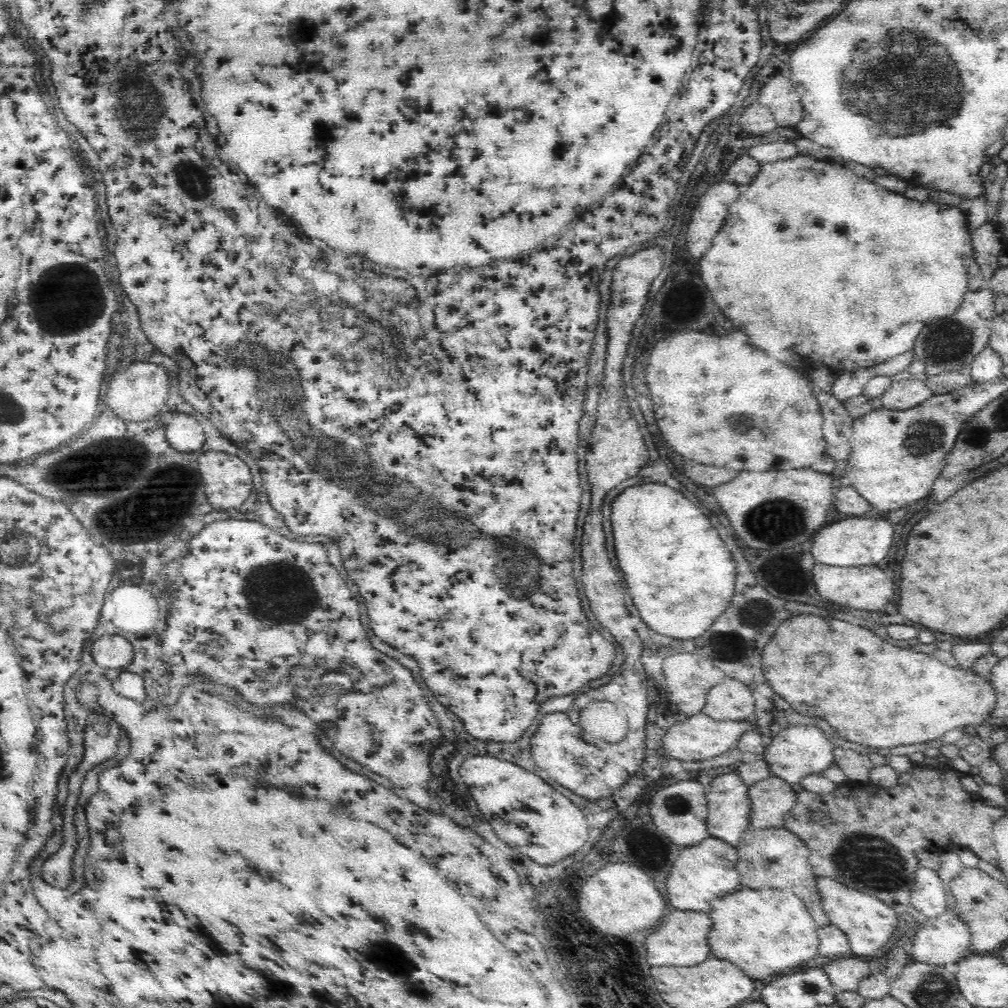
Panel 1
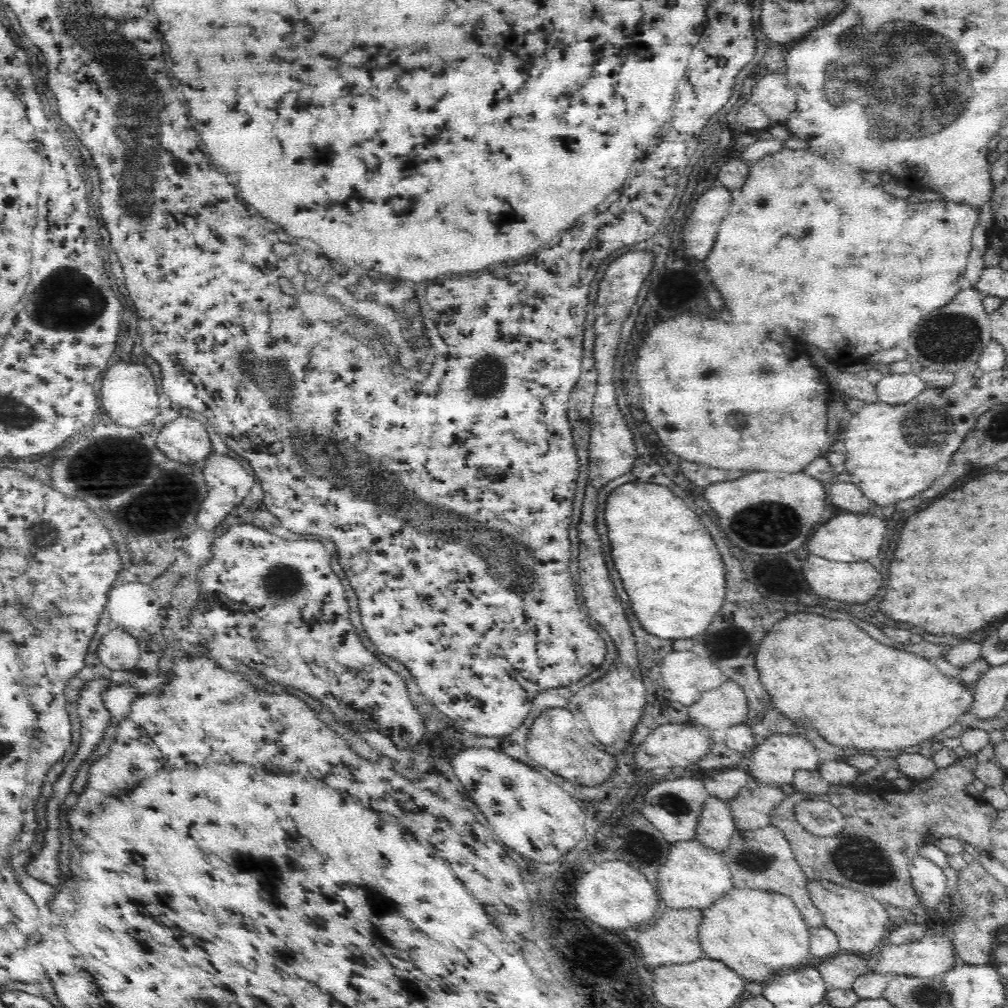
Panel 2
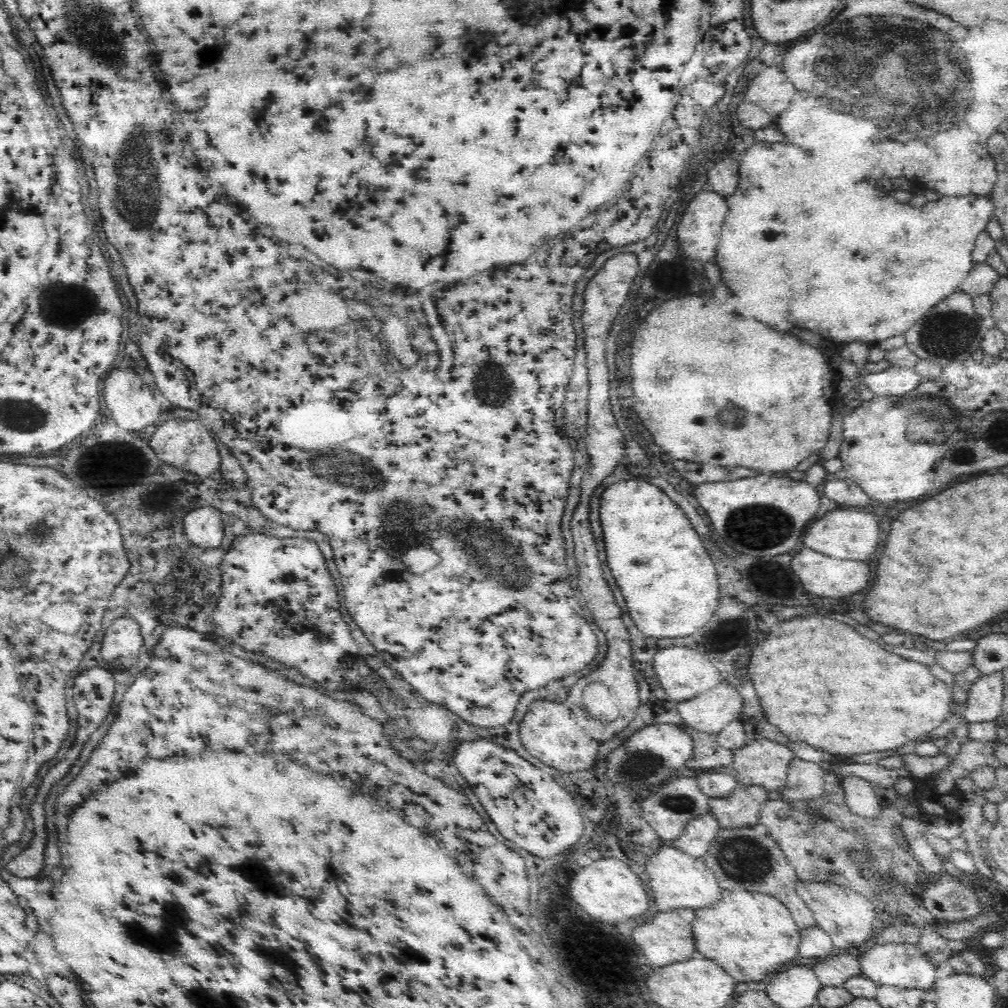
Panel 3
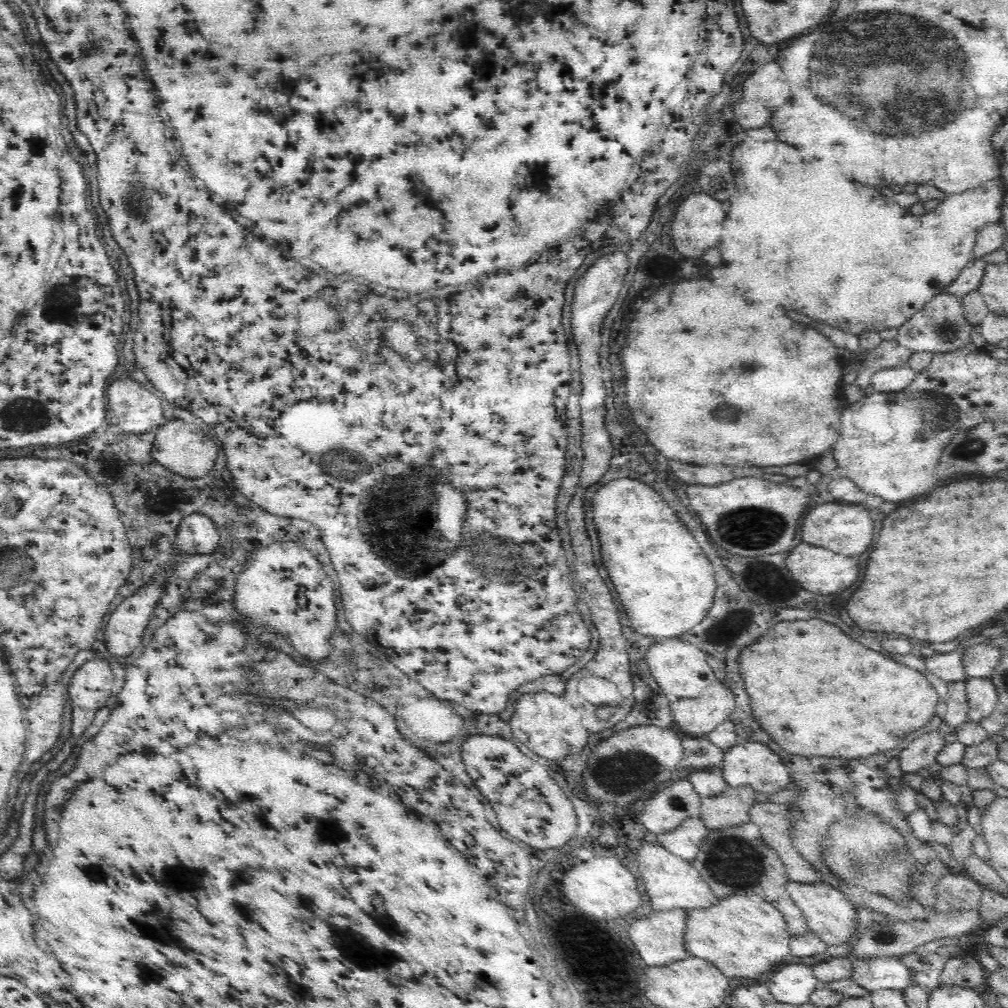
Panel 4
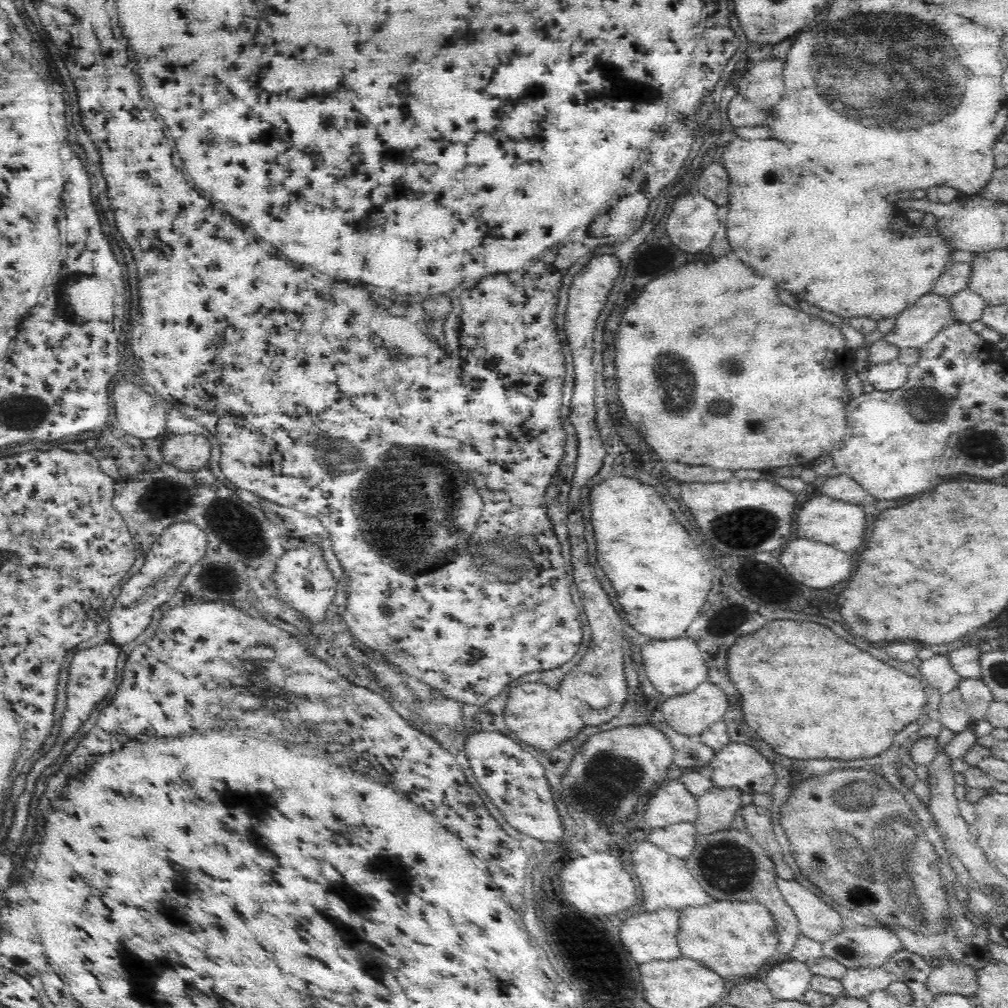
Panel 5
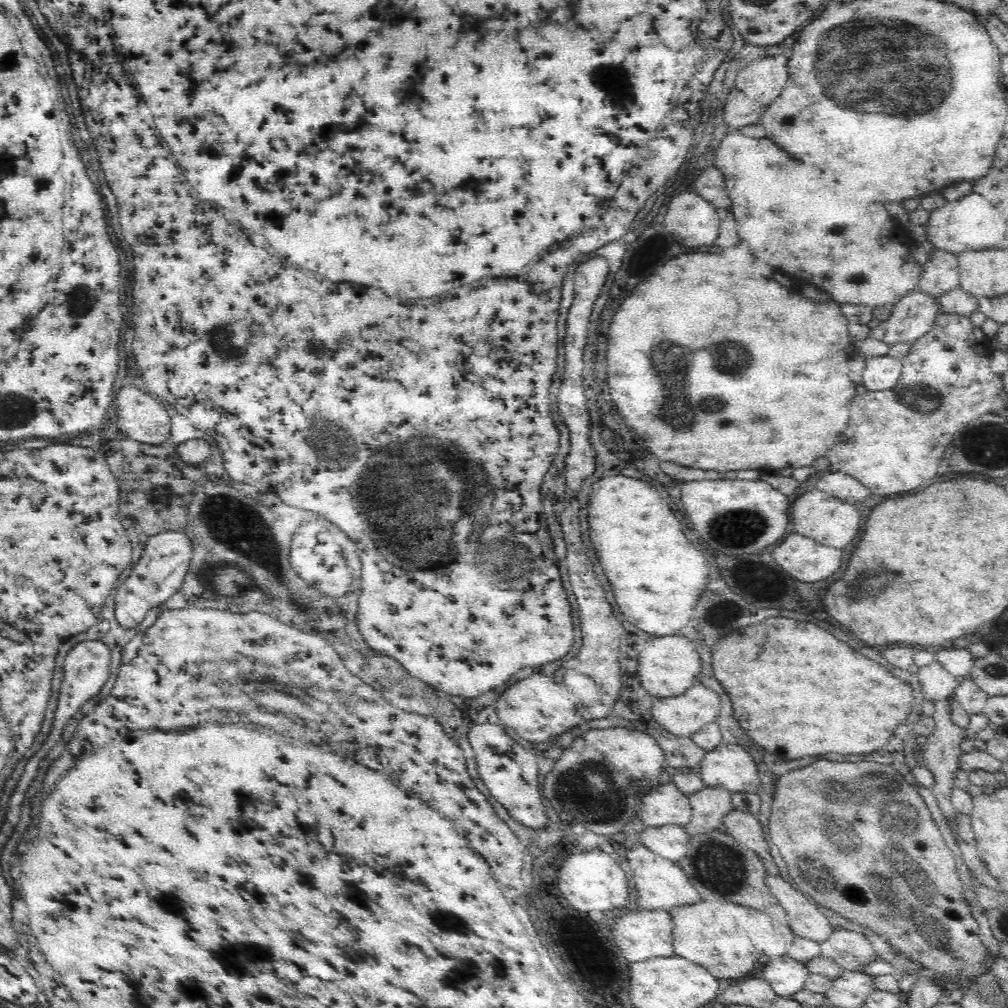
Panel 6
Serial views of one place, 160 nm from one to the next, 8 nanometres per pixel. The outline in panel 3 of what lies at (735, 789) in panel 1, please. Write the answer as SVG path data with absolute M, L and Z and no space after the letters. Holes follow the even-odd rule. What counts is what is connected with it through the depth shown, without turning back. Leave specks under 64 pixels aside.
M708 810L702 816L691 818L684 826L682 834L672 841L672 846L691 857L703 858L719 830L718 821Z

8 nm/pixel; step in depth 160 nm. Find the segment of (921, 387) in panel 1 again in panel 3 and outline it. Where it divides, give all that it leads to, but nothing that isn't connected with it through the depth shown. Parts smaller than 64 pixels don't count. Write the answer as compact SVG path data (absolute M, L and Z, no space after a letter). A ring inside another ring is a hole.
M889 366L882 372L872 372L862 380L875 396L903 396L913 391L922 379L914 368Z

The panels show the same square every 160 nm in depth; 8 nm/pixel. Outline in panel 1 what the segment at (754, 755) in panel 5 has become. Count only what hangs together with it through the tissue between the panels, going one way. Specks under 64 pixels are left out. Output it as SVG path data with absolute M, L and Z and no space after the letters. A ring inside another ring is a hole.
M790 726L781 730L774 736L763 751L763 761L766 763L770 776L781 778L788 784L794 785L801 782L805 776L823 772L833 762L834 743L830 743L827 736L815 726Z

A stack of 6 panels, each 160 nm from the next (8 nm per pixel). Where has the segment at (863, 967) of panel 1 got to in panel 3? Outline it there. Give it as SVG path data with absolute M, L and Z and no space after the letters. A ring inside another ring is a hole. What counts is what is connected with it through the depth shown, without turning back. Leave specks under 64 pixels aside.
M836 951L811 967L822 986L842 987L848 978L860 976L858 958L847 951Z

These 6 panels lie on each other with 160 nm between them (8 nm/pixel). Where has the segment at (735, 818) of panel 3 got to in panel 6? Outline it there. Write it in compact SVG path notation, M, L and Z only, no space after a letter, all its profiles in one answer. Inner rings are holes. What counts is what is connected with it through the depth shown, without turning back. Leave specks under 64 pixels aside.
M704 786L688 798L691 819L685 829L690 837L718 828L723 816L733 809L731 792L722 787Z

